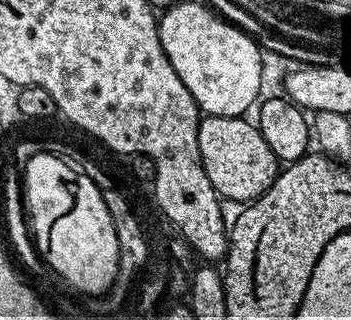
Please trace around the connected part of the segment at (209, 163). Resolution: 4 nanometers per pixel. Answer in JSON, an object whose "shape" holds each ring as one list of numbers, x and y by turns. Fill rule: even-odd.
{"shape":[[205,115,200,122,198,134,199,156,203,170,209,177,221,199,243,204,256,201,280,171,280,161,270,151,259,127,245,117,214,117]]}

